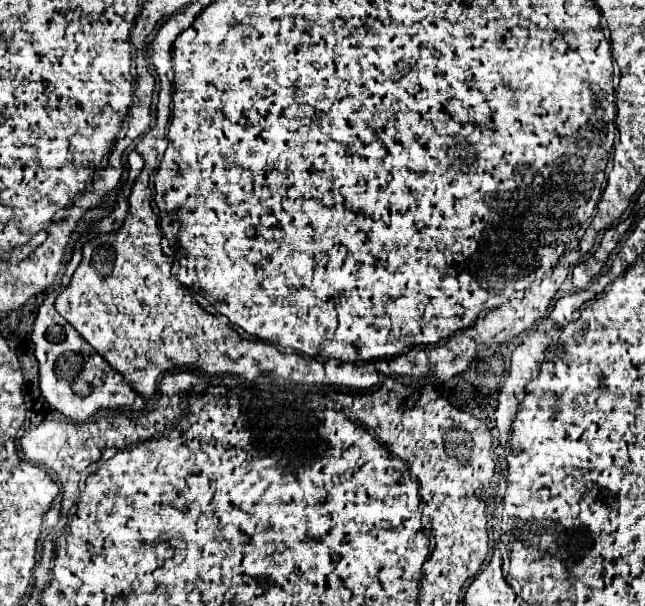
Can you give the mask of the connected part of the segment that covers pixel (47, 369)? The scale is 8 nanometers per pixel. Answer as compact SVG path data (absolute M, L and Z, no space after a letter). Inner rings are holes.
M60 288L50 292L48 298L42 302L38 310L38 318L34 322L34 330L32 330L34 354L40 364L40 390L46 402L50 404L50 408L78 422L92 418L100 410L114 410L122 406L130 408L132 412L142 412L144 400L132 390L132 386L128 386L120 378L116 370L112 370L112 366L108 366L108 362L100 354L96 354L94 350L88 350L88 352L76 350L76 330L72 330L72 326L68 326L68 322L62 320L54 308L54 298L58 294L60 294ZM76 378L84 378L90 384L92 392L86 398L78 398L76 392L72 390L72 382Z

